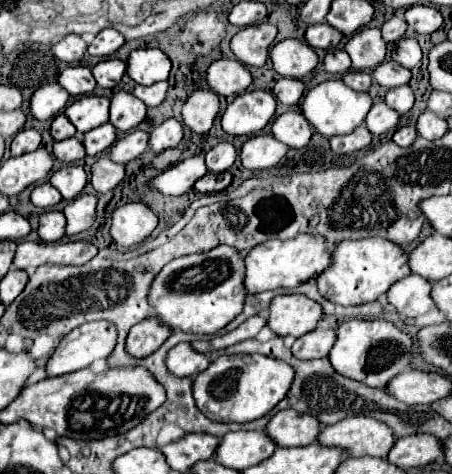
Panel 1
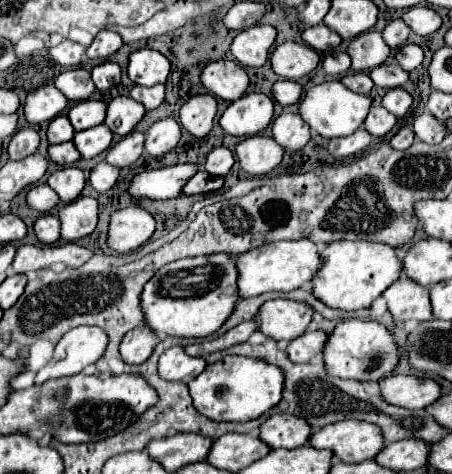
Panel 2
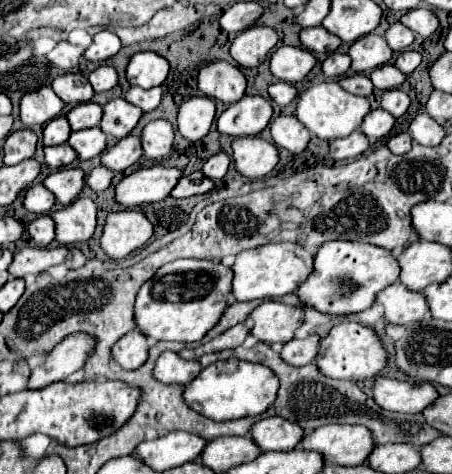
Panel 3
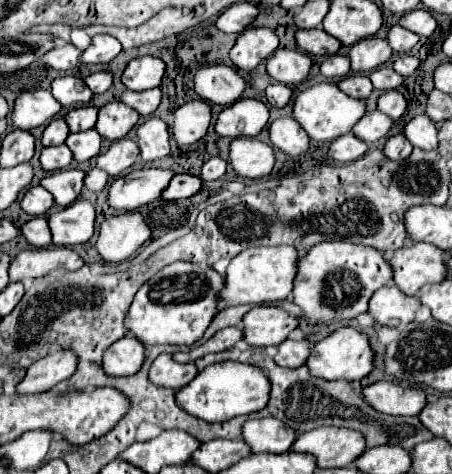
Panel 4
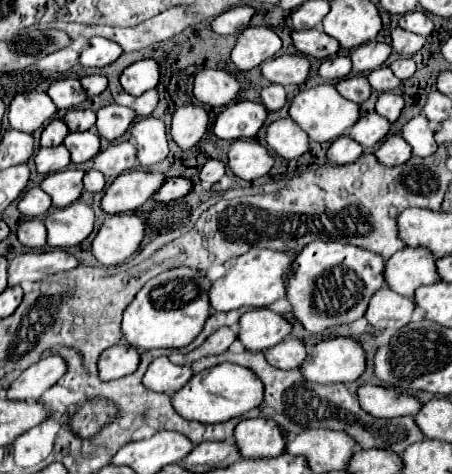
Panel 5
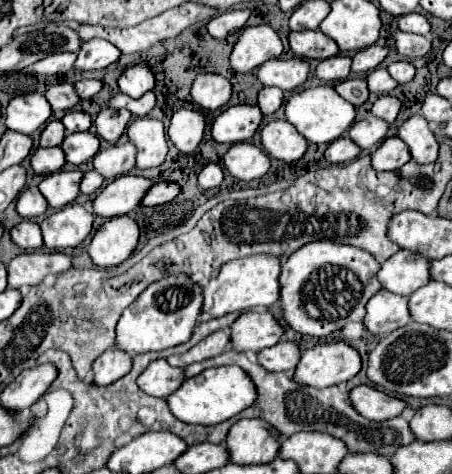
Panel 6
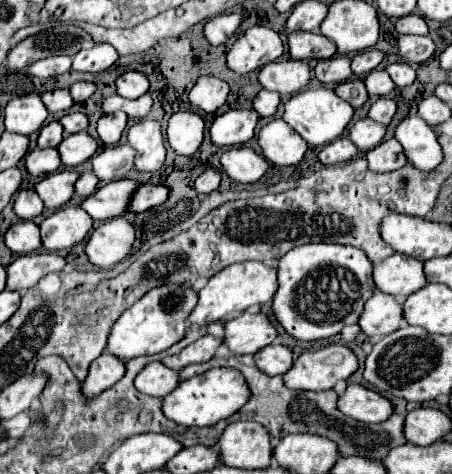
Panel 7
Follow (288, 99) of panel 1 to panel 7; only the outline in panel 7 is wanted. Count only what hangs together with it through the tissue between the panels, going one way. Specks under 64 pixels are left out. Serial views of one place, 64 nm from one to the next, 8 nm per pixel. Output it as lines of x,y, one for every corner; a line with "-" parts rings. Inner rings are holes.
260,90
254,98
254,110
258,112
260,118
264,116
274,116
276,108
280,104
280,94
278,92
268,92
268,90

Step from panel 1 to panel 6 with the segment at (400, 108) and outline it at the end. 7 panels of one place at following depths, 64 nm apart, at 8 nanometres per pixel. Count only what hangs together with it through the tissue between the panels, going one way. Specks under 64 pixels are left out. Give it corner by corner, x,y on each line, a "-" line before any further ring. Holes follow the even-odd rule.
380,96
372,106
372,114
386,120
388,124
394,122
398,112
400,112
400,100
394,96

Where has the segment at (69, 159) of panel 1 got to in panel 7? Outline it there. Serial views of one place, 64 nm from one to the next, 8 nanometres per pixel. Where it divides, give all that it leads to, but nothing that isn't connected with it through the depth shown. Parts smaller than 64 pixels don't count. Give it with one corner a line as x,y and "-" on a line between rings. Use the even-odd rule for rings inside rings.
36,148
26,156
26,170
30,176
38,178
38,176
46,176
52,174
60,168
60,156
56,152
56,148

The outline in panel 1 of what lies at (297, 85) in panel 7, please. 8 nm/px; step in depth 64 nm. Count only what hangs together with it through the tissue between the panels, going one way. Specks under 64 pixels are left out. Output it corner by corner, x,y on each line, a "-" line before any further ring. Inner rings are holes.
292,38
274,44
270,52
270,60
280,76
298,78
298,80
310,74
318,64
318,56
308,44

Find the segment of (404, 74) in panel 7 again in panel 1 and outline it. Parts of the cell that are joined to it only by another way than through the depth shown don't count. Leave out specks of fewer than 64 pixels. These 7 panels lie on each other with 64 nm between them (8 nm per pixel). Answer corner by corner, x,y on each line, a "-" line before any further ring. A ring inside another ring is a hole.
404,38
396,44
396,50
392,52
392,60
402,64
404,68
414,68
422,60
422,50
414,38

